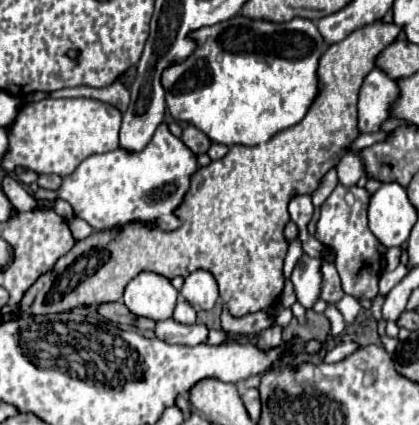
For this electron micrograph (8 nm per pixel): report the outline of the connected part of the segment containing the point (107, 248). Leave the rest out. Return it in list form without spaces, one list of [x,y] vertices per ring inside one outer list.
[[[377,20],[353,30],[341,42],[331,44],[319,60],[319,96],[315,98],[315,104],[309,108],[303,122],[295,128],[287,128],[287,132],[279,132],[269,142],[263,142],[259,146],[229,148],[229,154],[223,160],[211,162],[207,168],[201,168],[195,174],[195,180],[191,180],[191,192],[187,192],[183,208],[179,208],[179,218],[183,220],[179,230],[159,232],[159,228],[143,228],[143,224],[129,224],[127,228],[123,228],[123,232],[119,232],[119,236],[115,236],[115,232],[93,232],[89,238],[79,240],[75,248],[67,252],[67,256],[59,258],[51,272],[39,276],[39,280],[21,298],[17,314],[57,314],[69,312],[73,308],[117,302],[121,300],[125,286],[139,272],[155,272],[165,278],[185,278],[199,268],[209,270],[217,278],[223,306],[233,316],[243,316],[269,308],[283,290],[283,260],[289,246],[283,236],[283,226],[289,220],[287,204],[291,196],[311,194],[319,186],[323,174],[339,162],[339,158],[345,154],[345,148],[359,136],[357,96],[361,84],[365,76],[375,68],[377,56],[389,44],[393,44],[399,34],[401,28],[397,24]]]

